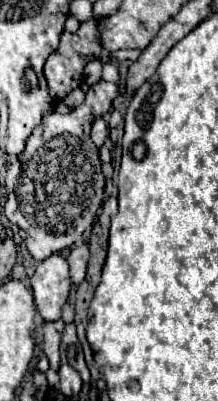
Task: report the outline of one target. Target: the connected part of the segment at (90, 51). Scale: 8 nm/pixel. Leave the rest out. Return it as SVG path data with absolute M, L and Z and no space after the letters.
M89 19L85 23L81 23L77 33L69 33L65 31L61 35L61 43L57 47L57 51L53 51L45 63L45 79L49 85L49 93L55 101L63 101L71 91L75 91L77 87L81 87L83 83L83 67L93 61L99 59L101 55L101 39L99 39L99 29L97 29L97 21Z

